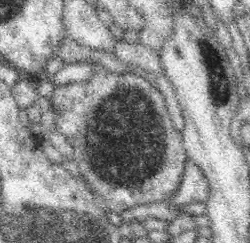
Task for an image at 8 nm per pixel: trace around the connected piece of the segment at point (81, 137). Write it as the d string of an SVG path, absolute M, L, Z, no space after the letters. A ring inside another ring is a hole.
M98 63L96 66L99 73L90 84L56 87L52 100L56 112L56 130L72 149L72 159L80 166L79 173L85 176L90 190L107 209L122 214L137 205L156 200L166 202L180 181L187 156L184 155L180 131L172 127L164 95L148 81L138 77L137 73L112 73Z

